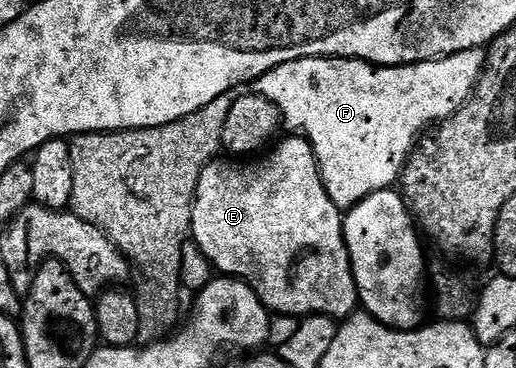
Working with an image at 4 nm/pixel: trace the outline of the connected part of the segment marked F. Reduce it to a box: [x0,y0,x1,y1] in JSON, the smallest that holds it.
[252,48,488,210]

